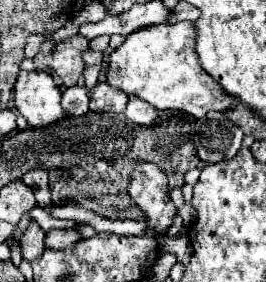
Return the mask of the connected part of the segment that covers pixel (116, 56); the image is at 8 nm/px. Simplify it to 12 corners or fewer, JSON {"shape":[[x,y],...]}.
{"shape":[[191,21],[139,29],[107,83],[203,119],[237,105],[199,63]]}

